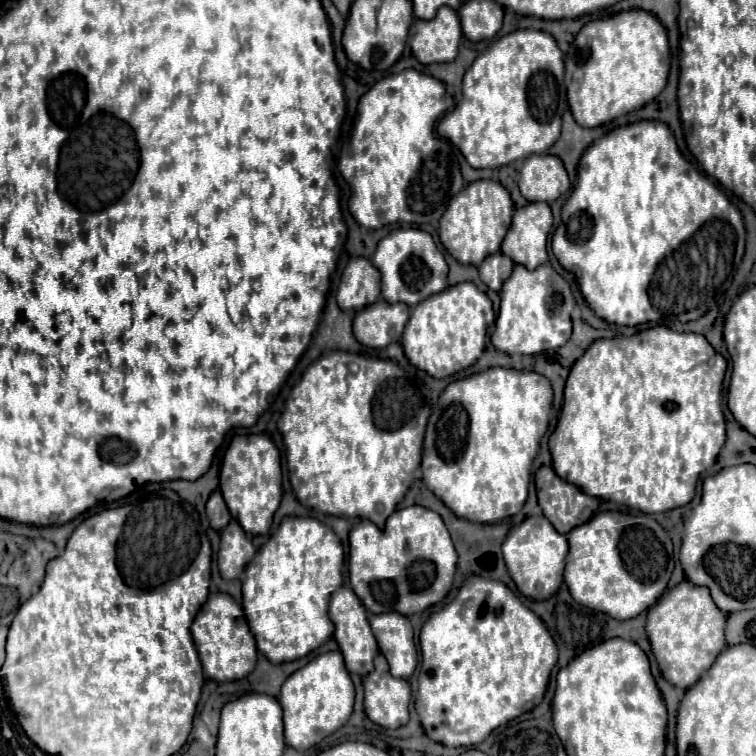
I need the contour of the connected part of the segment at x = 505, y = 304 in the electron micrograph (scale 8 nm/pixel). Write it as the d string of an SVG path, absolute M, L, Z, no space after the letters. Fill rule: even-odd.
M516 265L500 293L496 331L490 337L492 345L506 355L536 355L562 347L572 333L572 309L574 297L570 287L550 265L540 265L534 271Z

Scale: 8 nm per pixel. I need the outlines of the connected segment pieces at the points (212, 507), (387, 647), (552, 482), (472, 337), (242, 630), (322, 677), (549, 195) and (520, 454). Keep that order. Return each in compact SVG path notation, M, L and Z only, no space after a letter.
M214 491L206 503L206 515L208 515L208 521L210 521L210 527L214 531L222 531L224 525L228 525L230 521L230 513L228 513L228 507L222 499L222 495L218 491Z
M382 613L374 619L370 617L370 627L378 647L382 647L380 653L390 665L390 673L394 677L408 679L418 663L414 633L408 617L400 613Z
M540 467L534 475L538 505L544 517L556 525L558 533L568 533L588 521L598 511L598 499L586 495L576 485L562 481L552 467Z
M474 283L448 287L412 307L412 317L402 337L404 355L414 367L426 371L434 379L450 377L478 361L485 349L488 322L495 322L495 319L492 302Z
M212 593L202 605L192 623L192 637L204 667L204 673L212 681L238 681L244 679L256 665L256 643L248 629L242 607L226 593Z
M330 651L312 659L306 667L292 673L278 695L284 711L284 741L296 751L306 751L324 737L338 731L350 717L354 705L354 685L344 667L340 651Z
M532 155L524 161L518 187L528 203L532 201L552 203L570 189L570 181L558 157Z
M490 367L478 375L450 383L428 419L422 457L424 483L456 517L464 521L490 525L516 515L528 497L530 467L540 449L540 439L548 429L550 409L550 381L534 371Z

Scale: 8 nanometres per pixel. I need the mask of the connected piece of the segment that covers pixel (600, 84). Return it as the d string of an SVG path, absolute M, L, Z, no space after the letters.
M632 9L610 19L586 23L570 45L565 60L567 100L576 123L600 127L644 107L664 89L668 69L668 35L652 13Z

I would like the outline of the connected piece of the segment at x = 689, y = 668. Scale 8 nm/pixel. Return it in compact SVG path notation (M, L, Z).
M682 581L672 591L666 591L660 601L648 609L646 619L648 641L664 679L674 687L692 687L702 673L710 669L718 653L726 649L724 625L726 613L714 605L706 587L694 587L690 581Z

